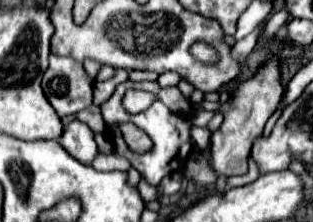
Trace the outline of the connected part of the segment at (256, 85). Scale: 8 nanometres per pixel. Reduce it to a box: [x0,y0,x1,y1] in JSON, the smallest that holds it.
[211,61,283,175]

